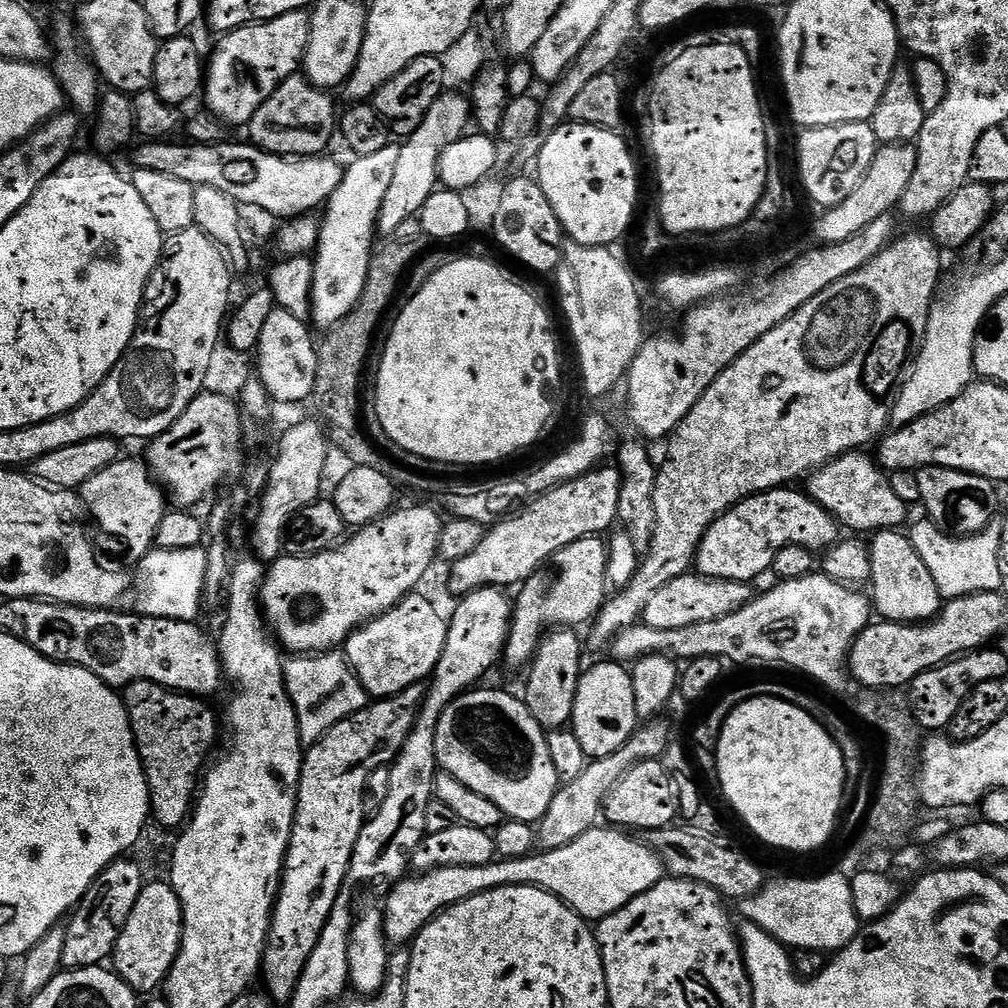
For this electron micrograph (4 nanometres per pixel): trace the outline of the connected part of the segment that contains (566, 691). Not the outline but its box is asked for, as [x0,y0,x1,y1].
[522,630,582,730]

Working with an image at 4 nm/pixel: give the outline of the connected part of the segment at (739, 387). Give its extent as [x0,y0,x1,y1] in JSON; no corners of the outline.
[591,235,942,649]

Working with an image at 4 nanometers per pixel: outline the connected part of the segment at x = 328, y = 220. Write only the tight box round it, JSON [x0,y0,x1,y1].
[312,146,399,330]

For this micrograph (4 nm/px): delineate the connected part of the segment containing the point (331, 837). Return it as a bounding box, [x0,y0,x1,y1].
[262,683,425,1006]

